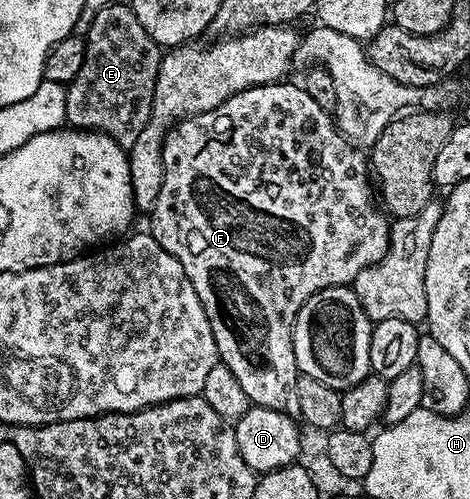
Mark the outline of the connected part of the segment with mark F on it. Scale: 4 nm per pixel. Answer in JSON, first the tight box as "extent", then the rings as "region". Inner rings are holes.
{"extent":[149,80,391,416],"region":[[[291,80],[282,82],[270,82],[268,86],[250,86],[247,90],[237,92],[229,100],[225,100],[217,109],[210,110],[204,114],[198,114],[192,118],[185,118],[182,122],[172,126],[171,131],[167,134],[167,139],[163,142],[163,179],[161,180],[161,192],[157,196],[154,206],[149,211],[151,217],[151,226],[149,233],[156,238],[161,248],[165,248],[165,252],[169,252],[169,256],[173,256],[181,264],[181,268],[185,268],[185,276],[189,276],[189,284],[193,284],[193,292],[197,292],[197,300],[201,300],[201,304],[205,308],[205,316],[209,320],[209,324],[213,328],[213,340],[217,344],[217,352],[219,353],[219,361],[222,365],[229,368],[229,372],[233,372],[233,376],[237,376],[237,381],[241,383],[241,389],[245,391],[245,396],[249,396],[252,406],[260,406],[261,408],[273,408],[273,412],[281,412],[292,416],[298,415],[299,397],[295,391],[295,381],[298,380],[299,365],[295,363],[295,349],[293,348],[293,332],[295,331],[295,321],[301,312],[304,302],[308,302],[314,294],[321,292],[330,286],[346,286],[354,283],[355,278],[367,266],[377,264],[385,256],[387,246],[391,242],[391,227],[389,218],[386,213],[377,205],[377,194],[373,189],[372,179],[369,177],[369,158],[366,153],[363,154],[349,141],[348,135],[343,134],[335,127],[335,122],[331,119],[332,115],[325,108],[321,108],[321,104],[317,104],[317,100],[313,100],[313,96],[309,96],[309,92],[303,90],[302,85],[291,83]]]}

